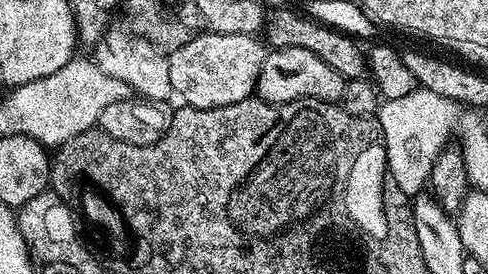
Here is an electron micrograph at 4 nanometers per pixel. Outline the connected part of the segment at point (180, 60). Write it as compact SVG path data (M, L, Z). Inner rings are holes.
M199 33L192 34L185 45L167 55L169 81L172 92L180 95L182 102L197 109L213 109L233 105L256 94L261 65L268 48L258 43L256 36L241 33Z

